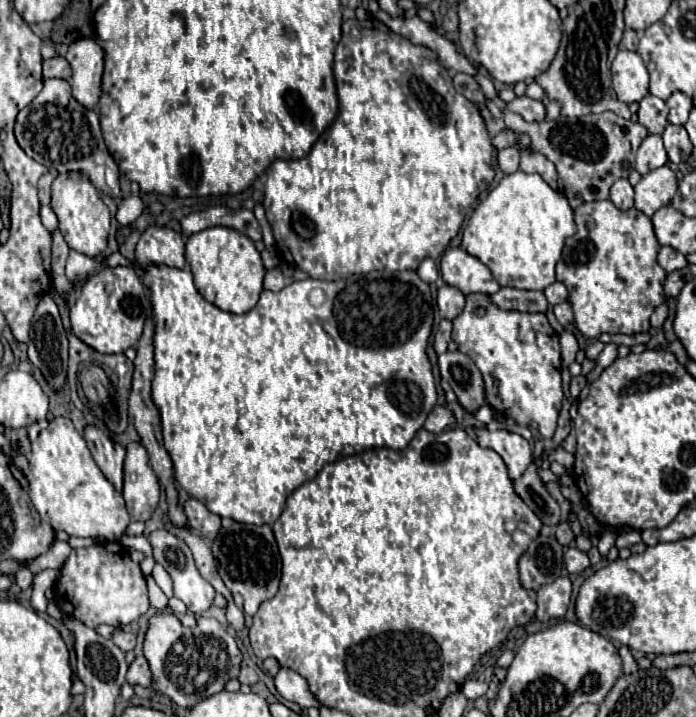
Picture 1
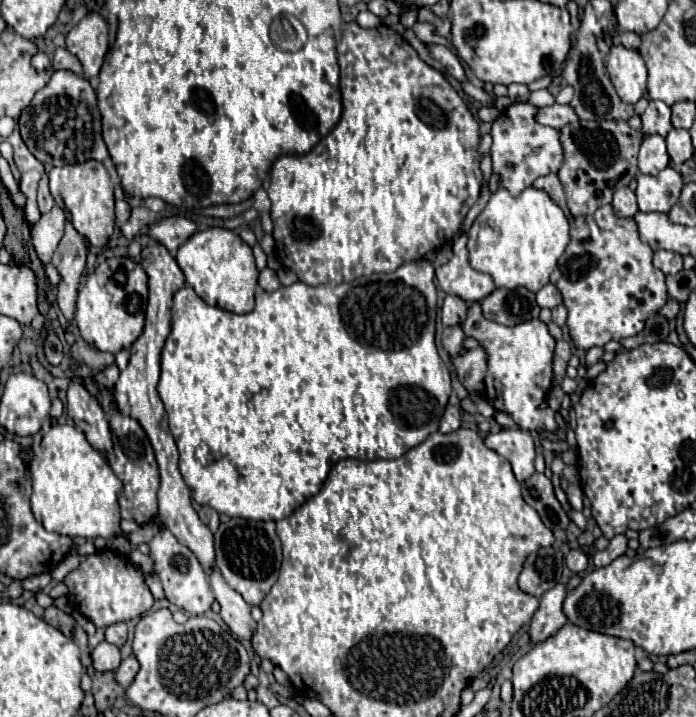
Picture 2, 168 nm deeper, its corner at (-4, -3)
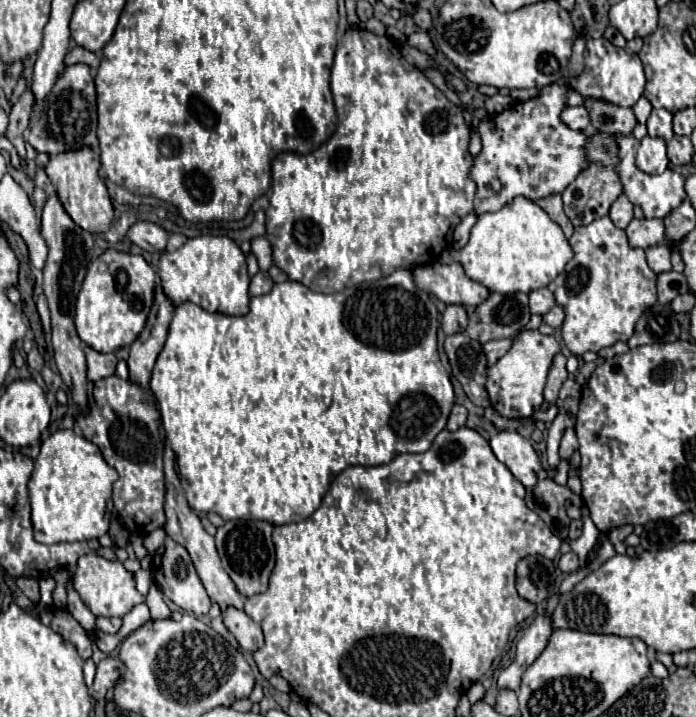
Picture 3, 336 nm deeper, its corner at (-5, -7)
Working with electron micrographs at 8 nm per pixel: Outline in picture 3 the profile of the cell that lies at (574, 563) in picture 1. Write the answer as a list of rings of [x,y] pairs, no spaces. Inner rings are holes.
[[[568,552],[568,554],[564,554],[564,556],[560,558],[560,562],[558,562],[558,568],[560,568],[562,572],[566,572],[566,574],[570,574],[570,572],[576,572],[576,570],[580,568],[580,564],[578,564],[578,556],[576,556],[574,552]]]

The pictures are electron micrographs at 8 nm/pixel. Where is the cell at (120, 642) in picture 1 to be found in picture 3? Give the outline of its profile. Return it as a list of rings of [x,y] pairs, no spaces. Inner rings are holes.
[[[98,618],[96,626],[98,626],[98,630],[102,630],[106,634],[116,634],[122,626],[122,620],[120,618]]]

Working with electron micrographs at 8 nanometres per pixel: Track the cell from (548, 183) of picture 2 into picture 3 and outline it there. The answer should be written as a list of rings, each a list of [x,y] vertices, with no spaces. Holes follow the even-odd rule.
[[[550,194],[550,196],[538,198],[536,204],[540,204],[540,206],[552,216],[552,220],[556,220],[556,222],[564,228],[566,238],[572,236],[572,222],[570,222],[568,216],[564,214],[564,208],[562,208],[562,196],[560,196],[560,194]]]

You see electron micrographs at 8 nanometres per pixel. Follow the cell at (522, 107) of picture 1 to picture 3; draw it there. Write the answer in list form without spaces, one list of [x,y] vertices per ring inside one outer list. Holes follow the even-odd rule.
[[[576,106],[576,108],[564,108],[560,114],[562,122],[572,128],[572,130],[588,130],[590,128],[590,120],[588,120],[588,112],[584,106]]]

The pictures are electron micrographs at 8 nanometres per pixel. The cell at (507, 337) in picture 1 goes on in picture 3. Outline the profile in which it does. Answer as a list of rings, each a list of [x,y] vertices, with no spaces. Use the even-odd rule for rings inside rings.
[[[522,330],[514,338],[512,348],[492,368],[488,368],[486,390],[494,410],[514,420],[522,416],[532,416],[534,410],[540,408],[544,402],[542,390],[556,352],[560,352],[560,344],[554,340],[554,336],[544,336],[538,330]]]

